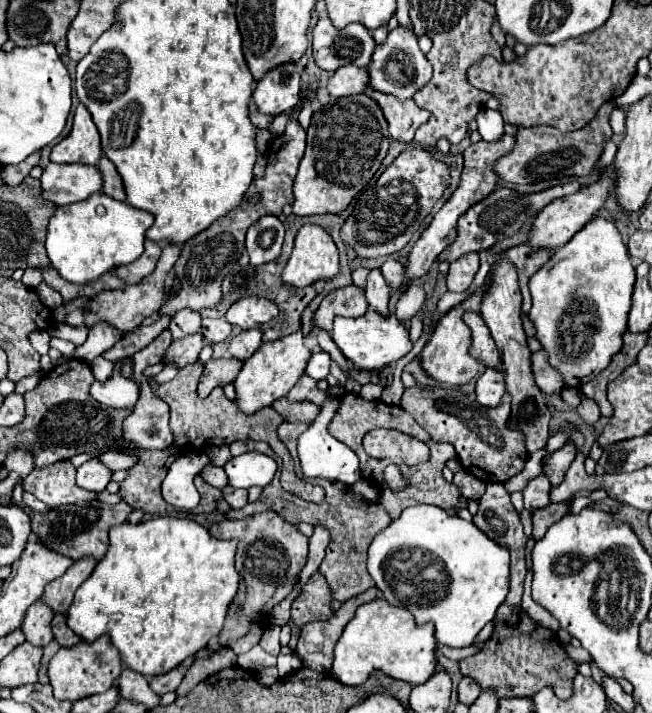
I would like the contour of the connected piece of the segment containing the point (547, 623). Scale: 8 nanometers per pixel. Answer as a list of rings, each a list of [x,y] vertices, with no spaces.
[[[531,537],[531,539],[527,541],[525,550],[527,575],[524,581],[524,591],[521,599],[521,608],[534,621],[537,621],[537,623],[541,623],[543,627],[556,633],[560,628],[557,619],[555,619],[555,617],[553,617],[551,613],[549,613],[546,609],[537,604],[531,596],[531,585],[533,580],[531,553],[534,545],[535,541],[533,541],[533,537]]]

